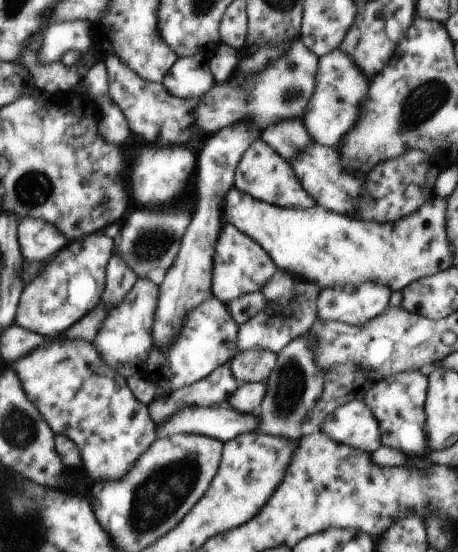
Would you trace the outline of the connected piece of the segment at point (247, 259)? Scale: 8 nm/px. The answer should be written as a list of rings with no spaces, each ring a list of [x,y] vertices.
[[[224,223],[213,257],[213,296],[226,303],[241,295],[263,290],[263,286],[267,286],[267,282],[275,276],[277,269],[269,253],[263,250],[258,242],[243,234],[231,223]]]

